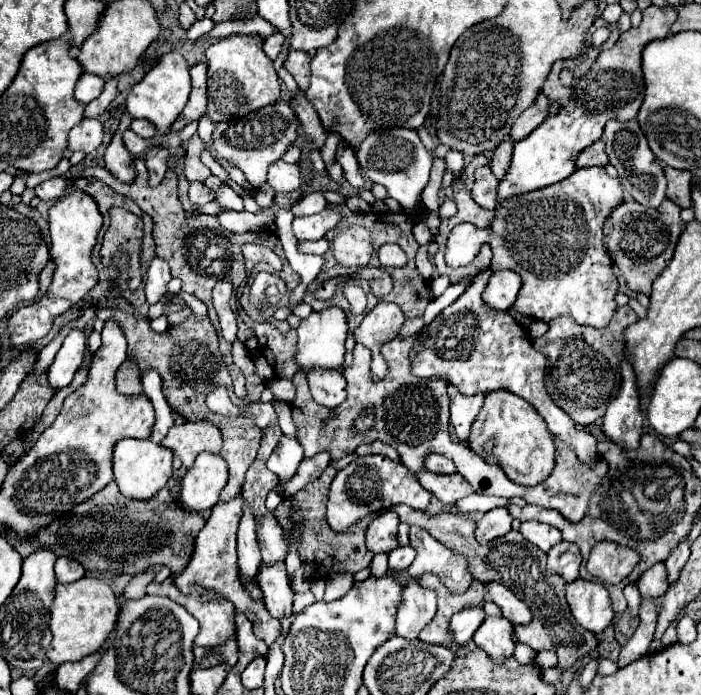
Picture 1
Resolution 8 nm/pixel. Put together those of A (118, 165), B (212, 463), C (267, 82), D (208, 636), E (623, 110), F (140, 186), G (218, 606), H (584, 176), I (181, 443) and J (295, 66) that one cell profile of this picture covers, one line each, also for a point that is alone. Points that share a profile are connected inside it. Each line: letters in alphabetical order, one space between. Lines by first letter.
A
B
C
D G
E
F
H
I
J

